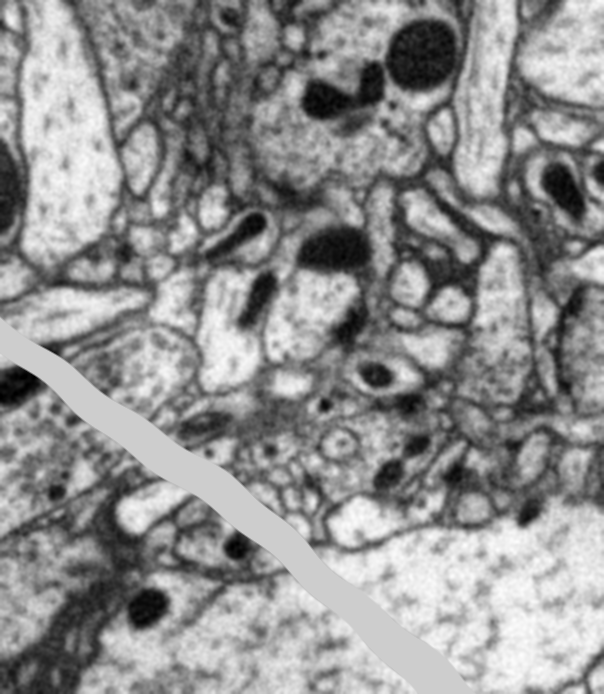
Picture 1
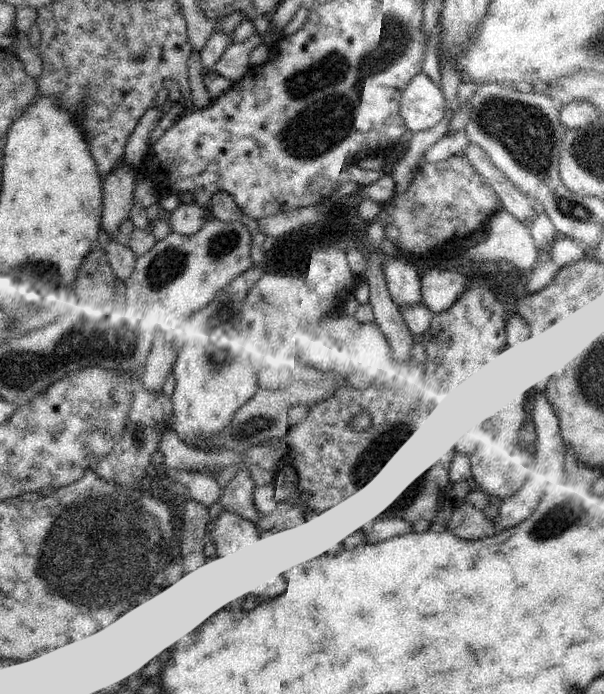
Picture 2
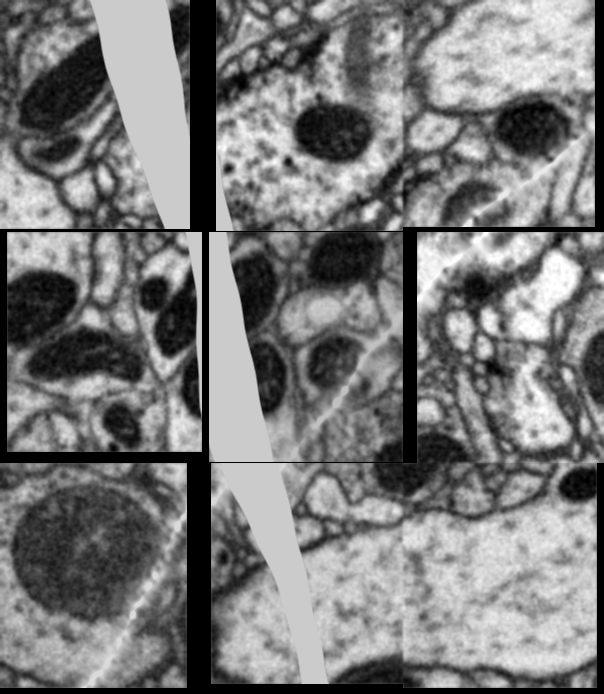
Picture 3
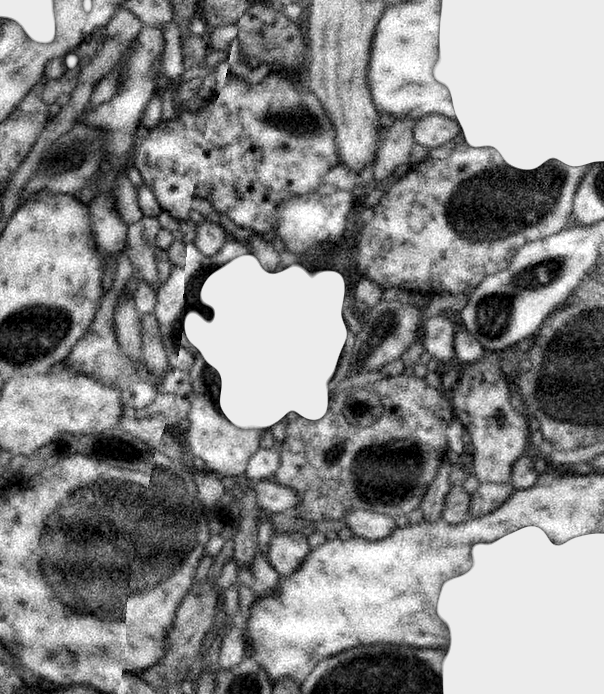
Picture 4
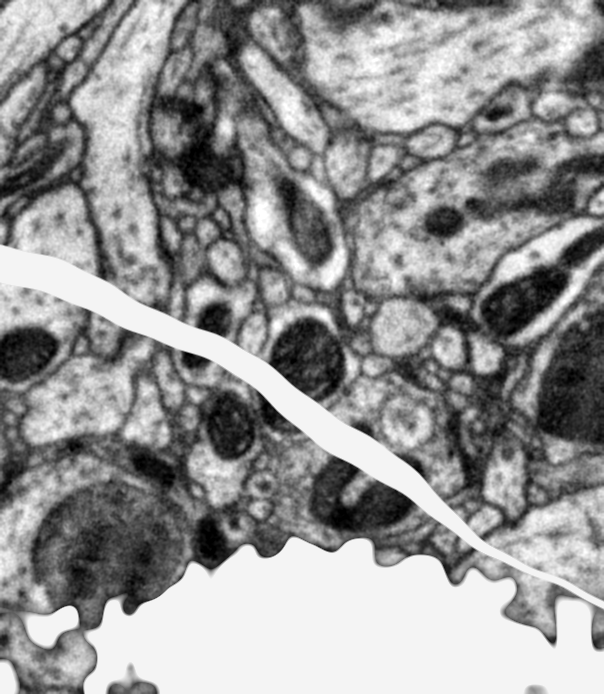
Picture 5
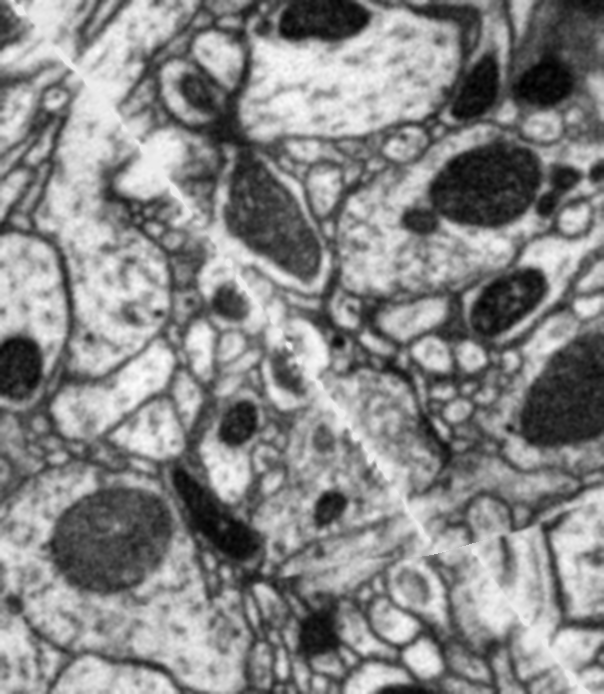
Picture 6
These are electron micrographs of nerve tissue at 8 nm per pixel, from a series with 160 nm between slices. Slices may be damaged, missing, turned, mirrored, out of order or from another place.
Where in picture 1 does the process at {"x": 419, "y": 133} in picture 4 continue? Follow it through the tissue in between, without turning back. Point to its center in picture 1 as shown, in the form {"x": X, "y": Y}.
{"x": 442, "y": 128}

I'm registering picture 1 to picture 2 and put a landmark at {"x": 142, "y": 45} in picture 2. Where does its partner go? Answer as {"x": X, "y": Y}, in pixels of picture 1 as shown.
{"x": 151, "y": 30}

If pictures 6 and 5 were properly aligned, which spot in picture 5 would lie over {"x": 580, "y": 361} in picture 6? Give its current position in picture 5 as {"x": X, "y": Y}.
{"x": 603, "y": 347}

